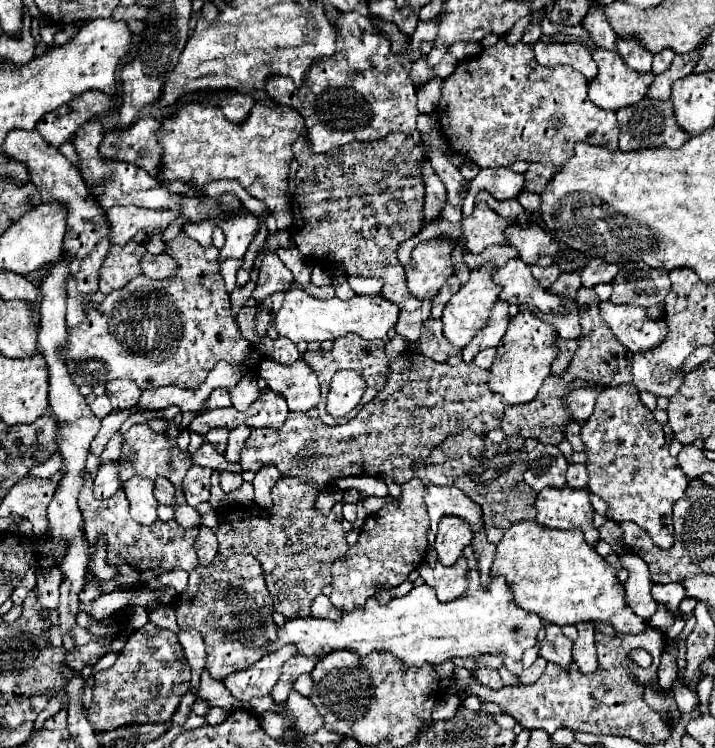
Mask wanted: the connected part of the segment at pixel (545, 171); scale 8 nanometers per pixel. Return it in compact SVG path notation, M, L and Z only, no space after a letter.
M529 164L529 170L525 172L525 190L529 192L537 192L541 194L545 190L545 186L549 184L549 180L553 180L553 176L559 172L559 166L553 164Z

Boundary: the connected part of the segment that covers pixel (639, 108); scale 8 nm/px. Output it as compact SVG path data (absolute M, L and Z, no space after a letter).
M643 98L633 106L617 110L617 120L619 120L619 150L631 152L631 150L645 150L645 148L681 148L691 136L681 130L675 122L675 112L673 112L673 102L671 100L653 100L653 98Z

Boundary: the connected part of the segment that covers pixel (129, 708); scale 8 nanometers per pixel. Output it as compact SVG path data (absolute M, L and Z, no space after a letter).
M147 622L133 632L117 658L117 662L103 672L95 674L93 702L89 706L87 720L99 732L115 730L127 724L171 724L171 716L177 710L181 696L189 690L191 668L183 656L183 646L177 634Z

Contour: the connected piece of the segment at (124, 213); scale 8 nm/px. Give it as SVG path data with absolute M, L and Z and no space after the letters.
M113 206L111 210L107 210L107 218L111 224L109 230L111 244L125 246L139 230L147 234L163 232L177 216L179 210L147 210L137 206Z

